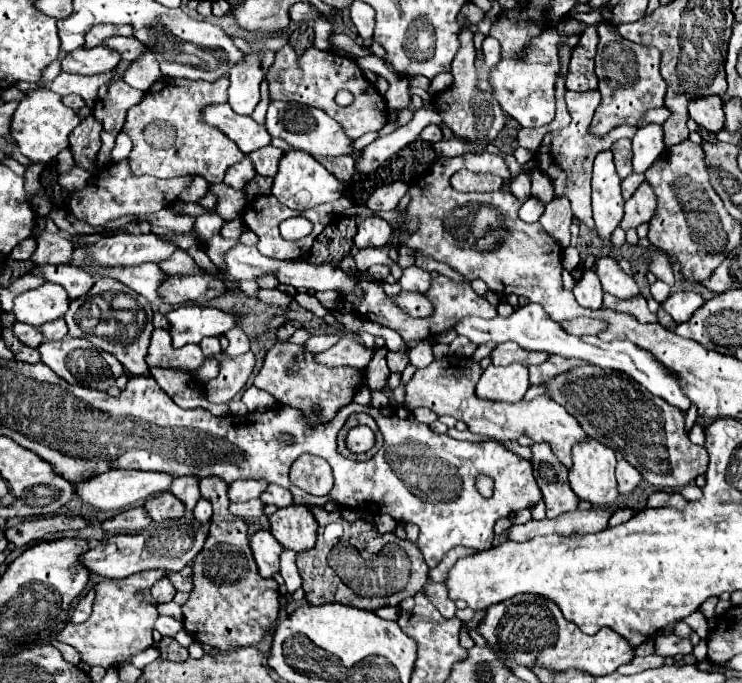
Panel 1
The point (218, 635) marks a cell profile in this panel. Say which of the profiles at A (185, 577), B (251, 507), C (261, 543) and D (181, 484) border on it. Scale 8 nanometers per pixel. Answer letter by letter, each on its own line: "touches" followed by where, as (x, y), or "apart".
A: touches (192, 580)
B: touches (235, 514)
C: touches (254, 561)
D: touches (198, 488)

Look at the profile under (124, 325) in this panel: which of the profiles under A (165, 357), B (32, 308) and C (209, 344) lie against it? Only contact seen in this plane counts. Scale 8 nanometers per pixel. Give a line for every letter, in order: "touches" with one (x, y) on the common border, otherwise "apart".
A: touches (147, 349)
B: touches (66, 307)
C: apart

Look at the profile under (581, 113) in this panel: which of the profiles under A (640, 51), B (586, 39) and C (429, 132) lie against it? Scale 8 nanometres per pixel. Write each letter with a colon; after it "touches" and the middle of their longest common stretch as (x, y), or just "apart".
A: touches (593, 116)
B: touches (581, 91)
C: apart

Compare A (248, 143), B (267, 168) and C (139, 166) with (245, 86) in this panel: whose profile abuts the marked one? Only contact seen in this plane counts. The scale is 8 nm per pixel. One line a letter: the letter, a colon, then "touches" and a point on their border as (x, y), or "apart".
A: touches (234, 111)
B: apart
C: touches (229, 85)

